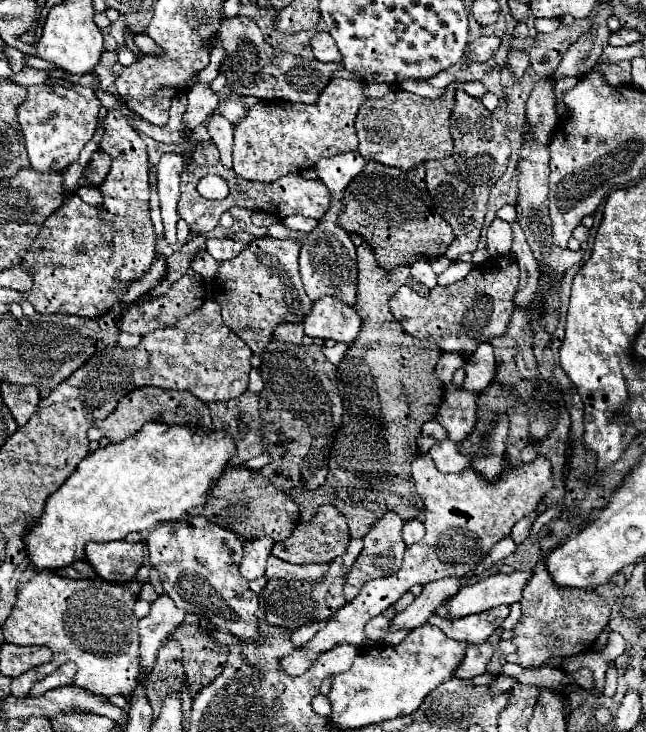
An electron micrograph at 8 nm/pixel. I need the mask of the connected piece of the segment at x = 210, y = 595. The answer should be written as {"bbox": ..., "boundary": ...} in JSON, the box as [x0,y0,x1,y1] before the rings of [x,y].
{"bbox":[146,515,258,639],"boundary":[[[184,515],[174,523],[164,523],[150,531],[146,539],[150,565],[160,573],[164,593],[184,611],[202,615],[218,629],[224,629],[240,639],[258,637],[258,595],[240,575],[242,543],[238,537],[208,521],[206,517]]]}

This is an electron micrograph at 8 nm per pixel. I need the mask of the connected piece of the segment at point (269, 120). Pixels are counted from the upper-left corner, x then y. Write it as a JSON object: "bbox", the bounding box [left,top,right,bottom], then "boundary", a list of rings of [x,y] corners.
{"bbox":[234,79,364,181],"boundary":[[[332,79],[312,105],[294,101],[260,101],[234,127],[234,171],[248,181],[276,181],[288,173],[304,173],[322,157],[358,149],[354,119],[364,103],[362,83]]]}

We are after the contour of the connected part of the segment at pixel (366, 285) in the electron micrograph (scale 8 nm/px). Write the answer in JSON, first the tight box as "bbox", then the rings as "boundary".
{"bbox":[288,233,444,537],"boundary":[[[352,233],[350,237],[358,251],[358,301],[356,301],[354,309],[362,317],[362,331],[338,365],[338,391],[346,405],[346,413],[344,413],[342,425],[336,433],[336,441],[334,441],[330,461],[328,461],[328,477],[326,477],[324,485],[314,491],[290,489],[288,497],[292,497],[292,501],[296,501],[296,505],[300,507],[300,521],[304,521],[304,523],[310,521],[322,503],[330,503],[346,517],[350,535],[364,537],[364,533],[370,529],[370,525],[384,511],[394,511],[402,519],[418,519],[420,517],[424,503],[414,491],[410,463],[418,455],[416,439],[420,437],[420,427],[426,421],[434,419],[438,413],[444,385],[432,373],[442,355],[440,349],[436,345],[424,345],[424,343],[416,341],[414,337],[408,337],[408,333],[404,333],[402,325],[390,313],[390,297],[394,295],[394,291],[398,291],[398,287],[408,285],[418,293],[430,293],[430,291],[412,279],[408,265],[400,265],[392,271],[380,269],[378,261],[376,261],[376,253],[372,253],[372,247],[360,235]]]}

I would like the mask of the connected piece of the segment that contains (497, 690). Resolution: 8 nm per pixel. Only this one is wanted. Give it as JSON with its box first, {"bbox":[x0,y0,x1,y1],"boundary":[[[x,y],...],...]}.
{"bbox":[488,675,516,697],"boundary":[[[502,675],[502,677],[498,677],[496,681],[492,681],[488,687],[490,687],[490,695],[494,697],[494,695],[500,695],[500,693],[508,693],[514,685],[516,685],[516,681],[514,681],[512,677]]]}

